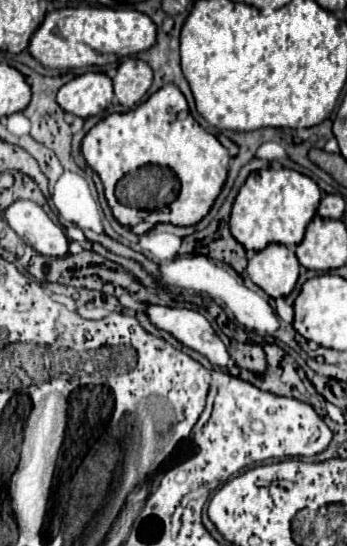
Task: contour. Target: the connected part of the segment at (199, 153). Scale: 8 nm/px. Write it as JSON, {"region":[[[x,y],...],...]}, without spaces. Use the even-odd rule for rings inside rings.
{"region":[[[165,84],[133,110],[109,114],[101,122],[97,122],[81,142],[81,154],[85,156],[87,164],[99,174],[105,188],[105,198],[115,220],[127,228],[133,228],[141,220],[147,220],[152,225],[159,222],[171,222],[177,226],[197,224],[209,212],[211,204],[221,192],[229,170],[227,148],[223,148],[213,134],[197,124],[197,120],[189,112],[185,96],[175,84]],[[145,164],[169,166],[177,174],[179,194],[169,206],[157,210],[133,210],[119,204],[113,194],[113,186],[125,174],[136,171]]]}

